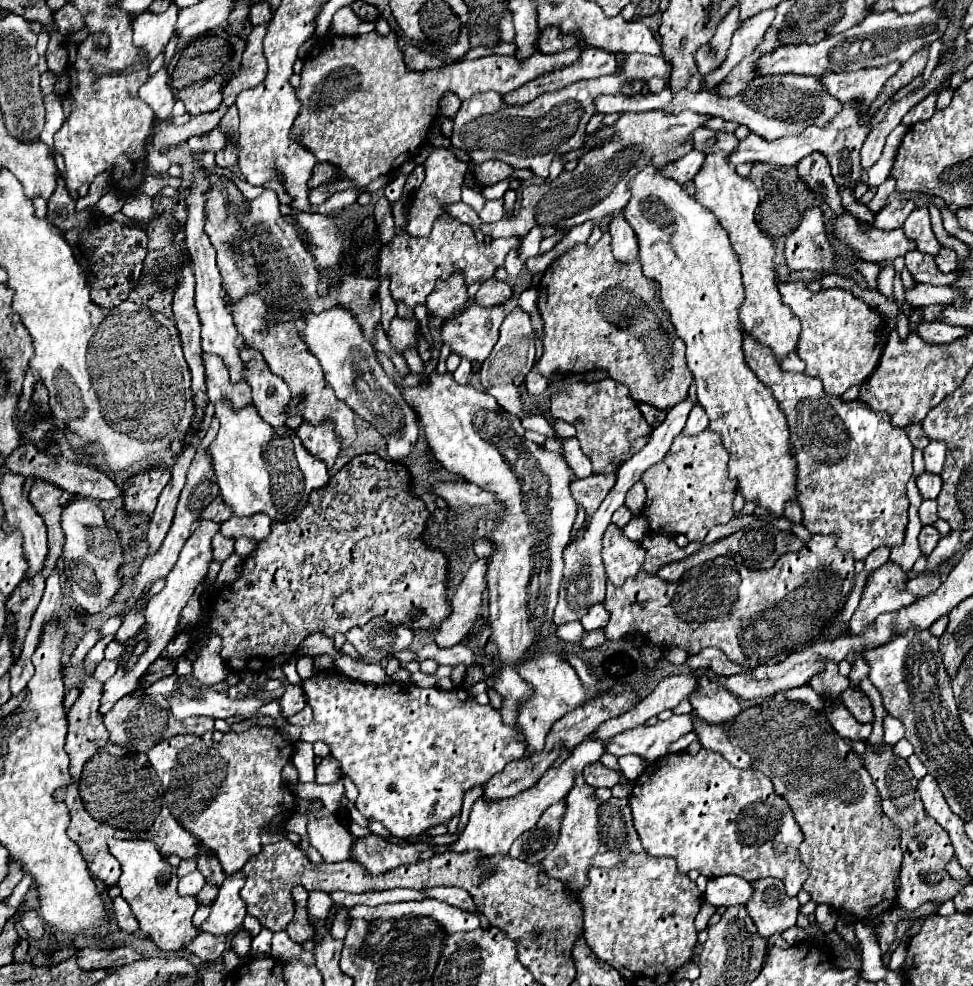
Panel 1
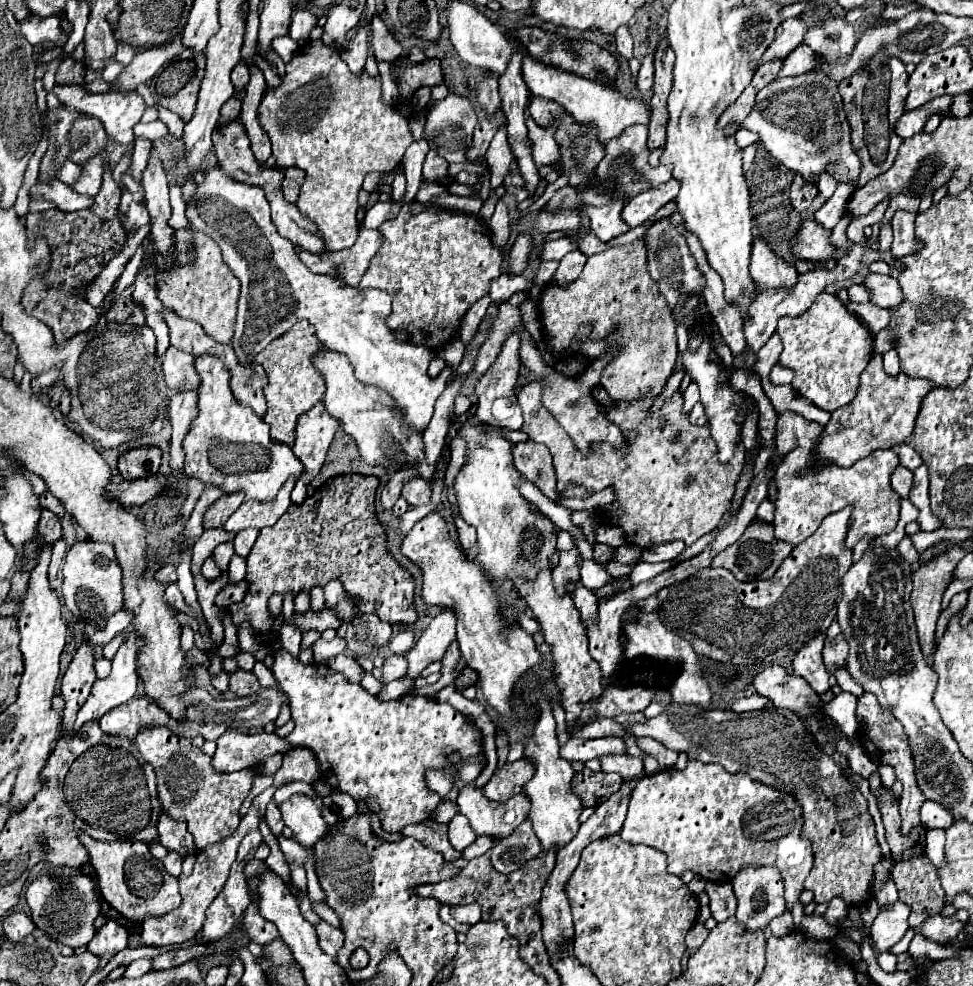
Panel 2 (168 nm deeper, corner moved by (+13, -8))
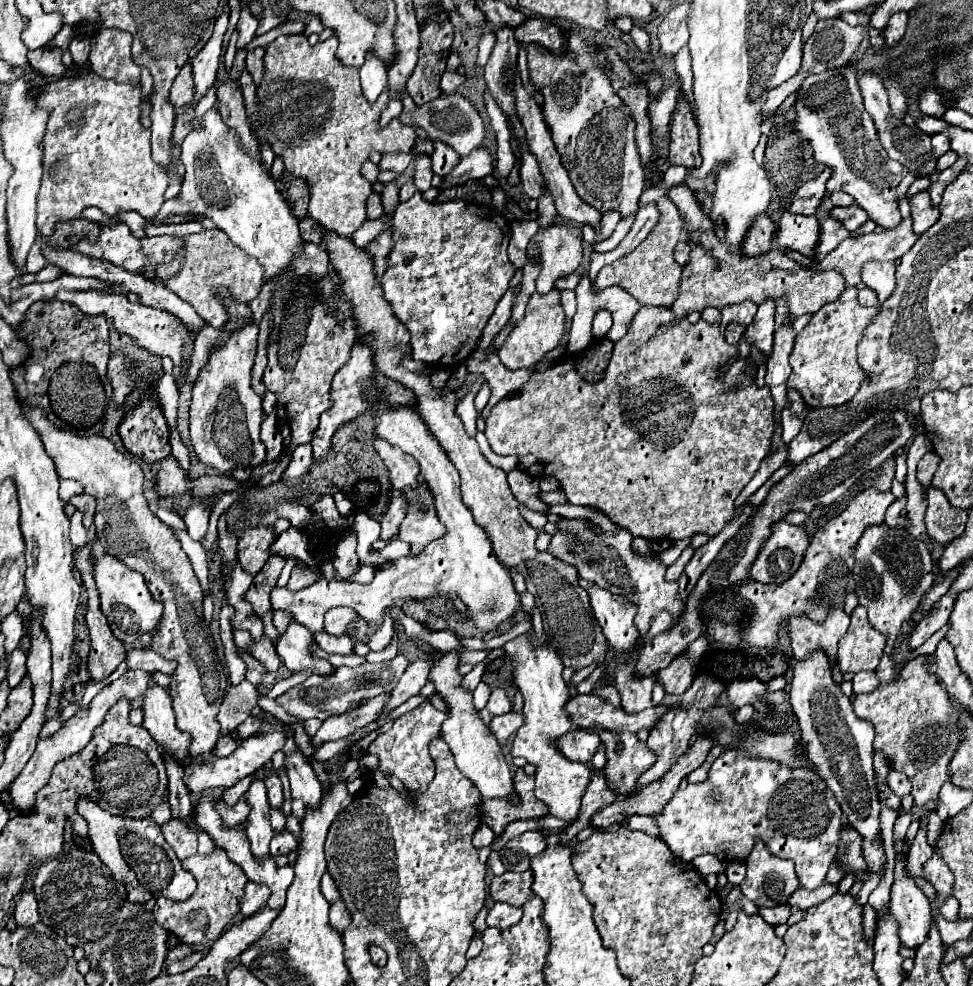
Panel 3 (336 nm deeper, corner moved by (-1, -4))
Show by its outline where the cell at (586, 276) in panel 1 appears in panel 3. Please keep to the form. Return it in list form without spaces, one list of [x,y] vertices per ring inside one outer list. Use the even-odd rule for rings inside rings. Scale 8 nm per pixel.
[[[660,197],[656,201],[656,205],[660,211],[660,221],[652,229],[652,233],[632,253],[628,253],[628,257],[622,257],[620,261],[614,261],[612,265],[606,265],[600,269],[600,273],[596,277],[598,291],[618,285],[618,287],[626,289],[640,305],[670,307],[676,301],[676,293],[680,289],[678,285],[680,285],[682,267],[674,261],[672,249],[678,243],[678,239],[682,239],[686,235],[686,231],[684,231],[684,223],[682,223],[682,217],[680,217],[676,205],[668,197]]]

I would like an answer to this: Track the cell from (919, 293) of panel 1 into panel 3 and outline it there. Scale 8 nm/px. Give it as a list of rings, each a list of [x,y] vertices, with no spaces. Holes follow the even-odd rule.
[[[868,261],[860,271],[864,285],[878,295],[880,303],[888,299],[892,295],[892,289],[896,287],[894,271],[896,271],[894,263],[882,263],[882,261]]]

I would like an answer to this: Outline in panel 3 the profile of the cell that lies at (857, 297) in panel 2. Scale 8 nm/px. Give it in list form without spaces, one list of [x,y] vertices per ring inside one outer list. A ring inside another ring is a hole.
[[[868,287],[860,289],[860,293],[858,293],[858,303],[864,305],[864,307],[878,307],[878,305],[880,305],[878,299],[876,299],[876,293],[874,293],[872,289],[868,289]]]

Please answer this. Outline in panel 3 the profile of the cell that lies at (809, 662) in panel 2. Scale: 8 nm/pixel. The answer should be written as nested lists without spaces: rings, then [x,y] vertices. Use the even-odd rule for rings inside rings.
[[[832,609],[822,623],[816,623],[806,615],[792,617],[792,621],[788,621],[788,639],[794,657],[804,659],[804,655],[822,647],[830,661],[834,661],[838,641],[848,631],[848,625],[850,617],[844,613],[844,609]]]

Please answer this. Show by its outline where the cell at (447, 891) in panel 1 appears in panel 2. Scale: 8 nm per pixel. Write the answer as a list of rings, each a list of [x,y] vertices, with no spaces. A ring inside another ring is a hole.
[[[476,903],[470,905],[450,905],[450,913],[458,923],[478,923],[480,921],[480,907]]]

